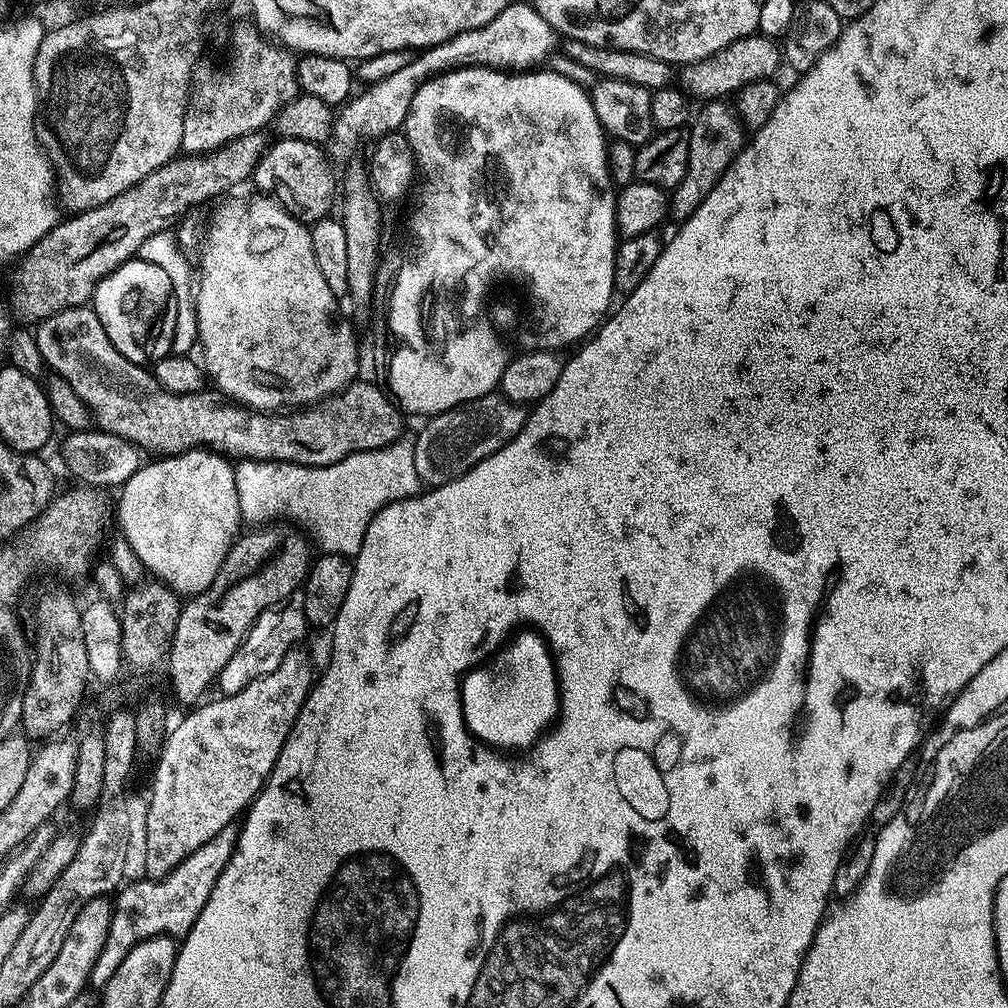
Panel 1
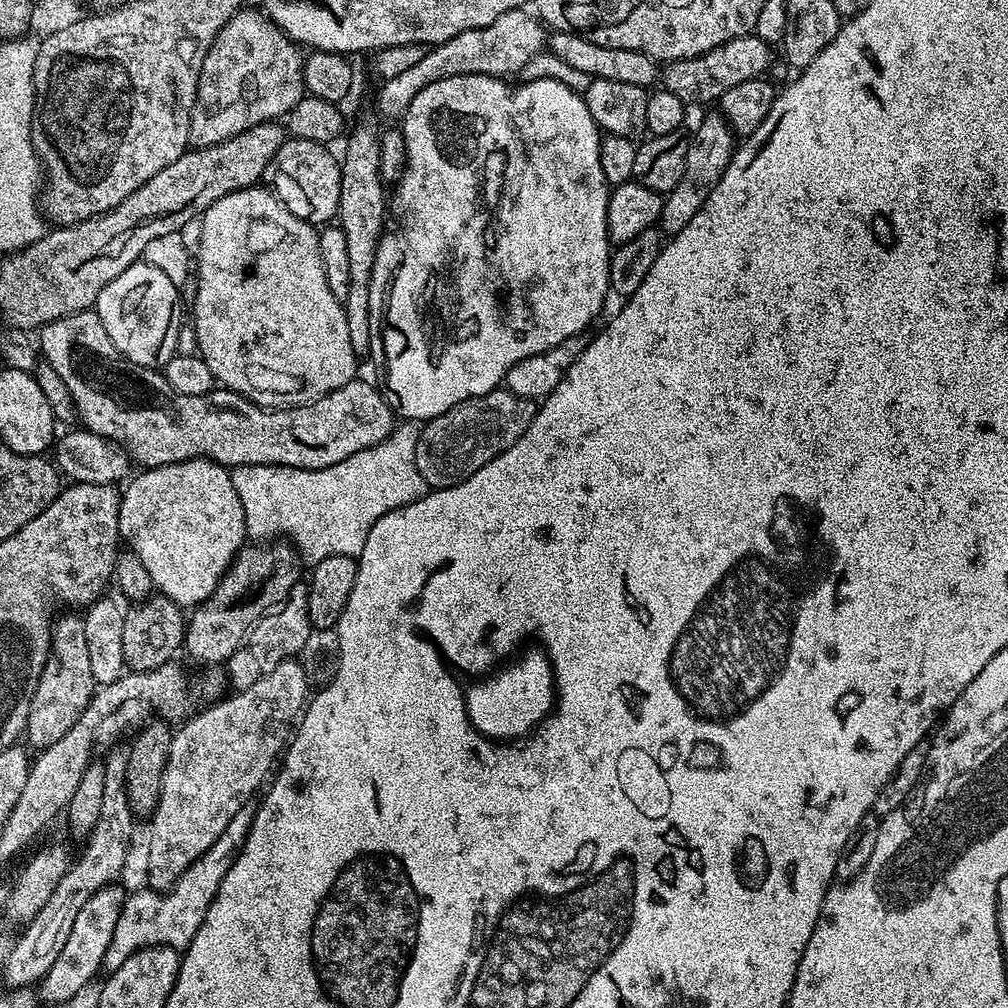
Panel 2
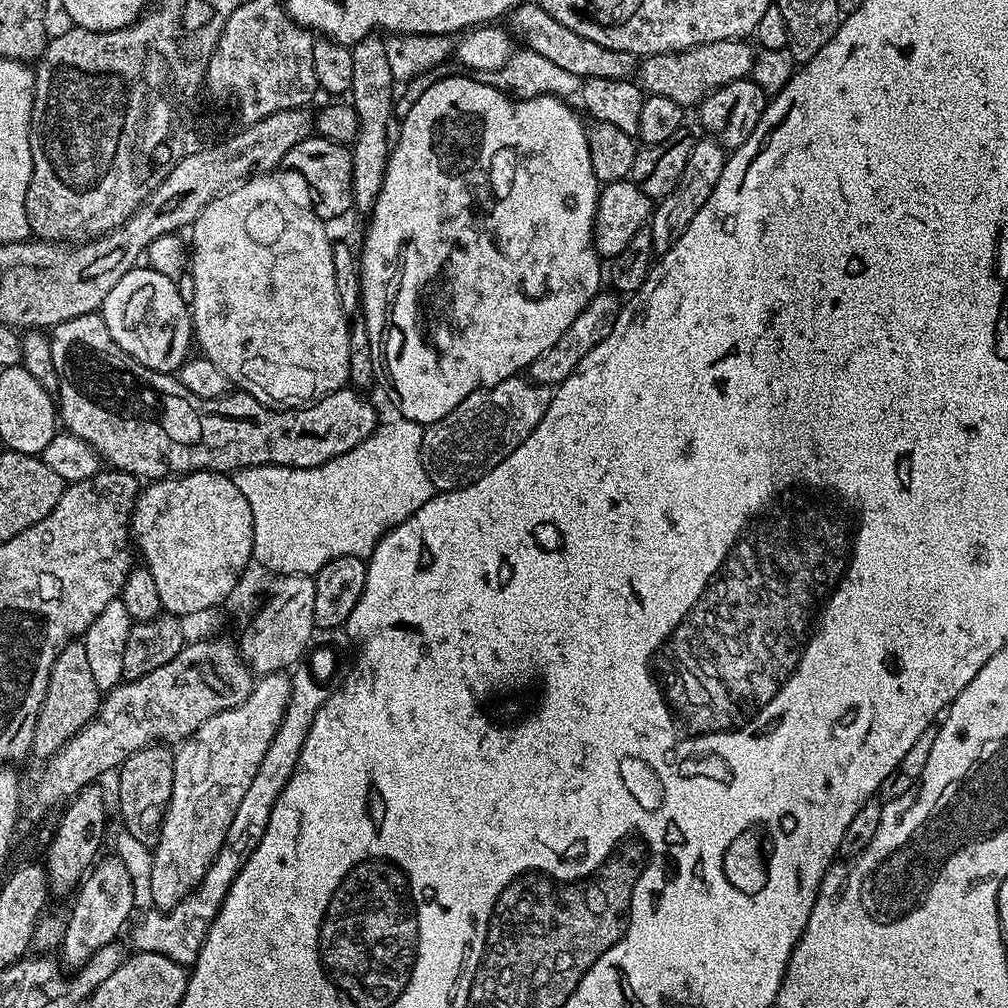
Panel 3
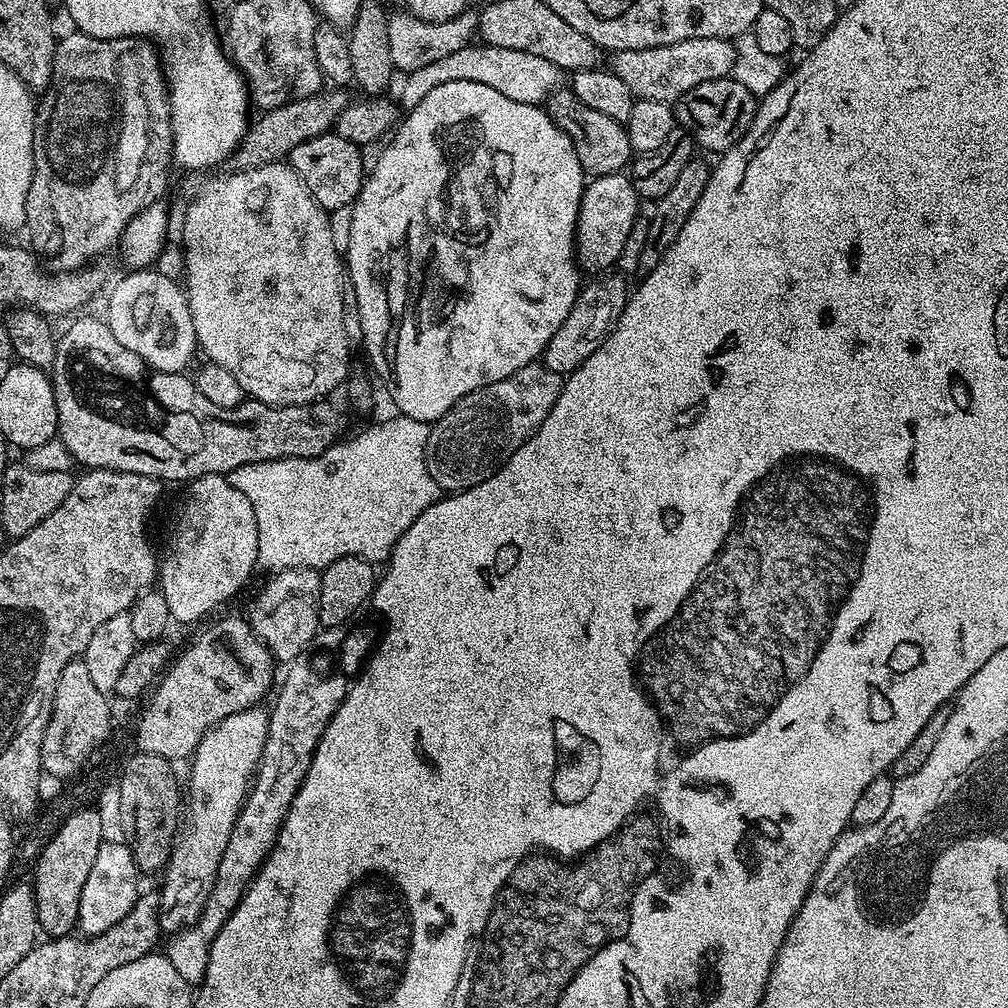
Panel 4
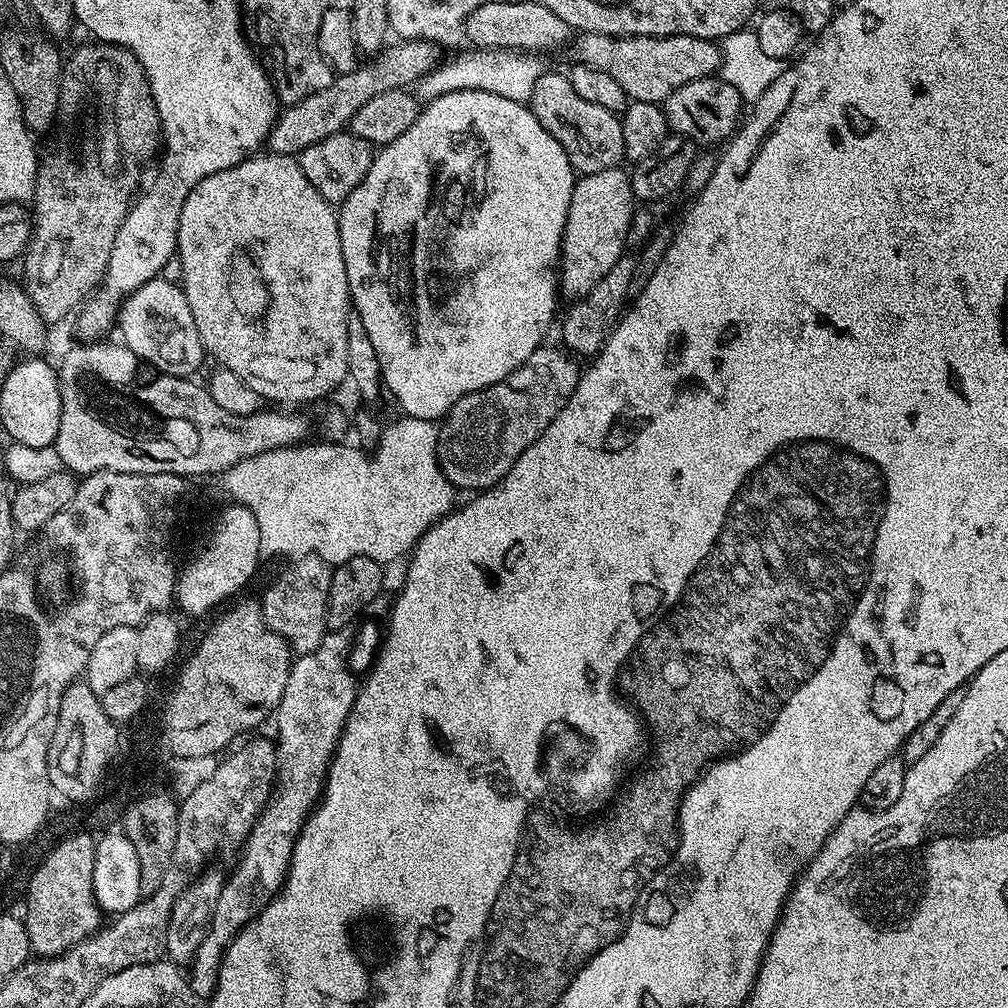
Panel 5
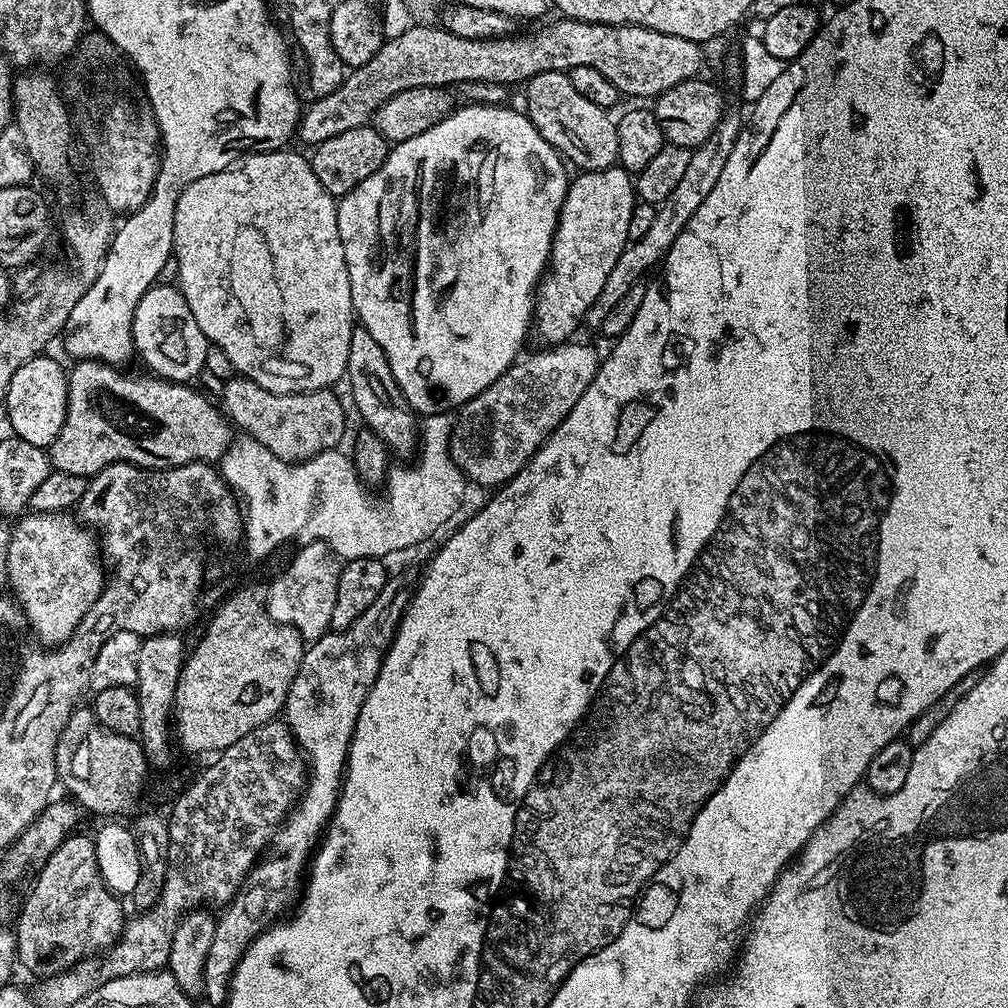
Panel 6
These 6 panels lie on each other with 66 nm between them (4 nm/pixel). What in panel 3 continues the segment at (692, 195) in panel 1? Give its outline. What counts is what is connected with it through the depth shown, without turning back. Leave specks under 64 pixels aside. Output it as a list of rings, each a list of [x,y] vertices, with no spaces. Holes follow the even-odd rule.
[[[711,138],[697,139],[692,146],[685,169],[678,178],[677,185],[663,199],[657,201],[649,217],[648,227],[651,230],[651,244],[655,253],[662,254],[682,236],[686,227],[693,221],[694,214],[701,209],[717,185],[725,168],[727,153],[719,141]]]

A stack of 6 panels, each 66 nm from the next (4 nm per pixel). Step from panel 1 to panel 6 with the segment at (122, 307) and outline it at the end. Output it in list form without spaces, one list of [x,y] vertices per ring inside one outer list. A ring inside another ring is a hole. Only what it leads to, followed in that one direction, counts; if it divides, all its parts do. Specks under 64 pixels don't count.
[[[157,283],[149,288],[138,302],[132,319],[132,346],[137,357],[144,359],[149,373],[161,380],[173,382],[192,382],[192,379],[204,368],[208,360],[210,345],[208,339],[198,330],[198,322],[194,322],[194,314],[190,314],[190,306],[186,306],[186,298],[180,293],[179,287],[171,284]]]

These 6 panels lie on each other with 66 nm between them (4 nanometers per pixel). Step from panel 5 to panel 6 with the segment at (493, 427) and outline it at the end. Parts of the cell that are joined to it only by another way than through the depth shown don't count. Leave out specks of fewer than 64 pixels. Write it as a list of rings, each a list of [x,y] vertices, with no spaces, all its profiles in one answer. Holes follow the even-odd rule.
[[[565,342],[555,346],[548,346],[543,349],[545,352],[532,352],[528,357],[525,355],[523,358],[517,359],[515,364],[511,364],[511,366],[505,370],[502,374],[502,378],[498,378],[498,382],[494,382],[486,390],[482,390],[482,394],[470,398],[465,404],[460,405],[452,422],[452,437],[450,438],[448,451],[452,461],[458,465],[461,472],[464,473],[465,477],[467,477],[471,483],[473,480],[474,483],[481,484],[482,487],[492,490],[499,485],[507,484],[509,480],[513,480],[522,470],[522,466],[526,466],[526,462],[529,458],[543,446],[549,434],[568,417],[570,410],[574,406],[574,402],[578,402],[578,398],[582,398],[582,394],[586,394],[586,386],[590,386],[590,382],[594,382],[594,374],[600,369],[602,356],[601,353],[596,353],[590,345],[576,343],[577,342]]]

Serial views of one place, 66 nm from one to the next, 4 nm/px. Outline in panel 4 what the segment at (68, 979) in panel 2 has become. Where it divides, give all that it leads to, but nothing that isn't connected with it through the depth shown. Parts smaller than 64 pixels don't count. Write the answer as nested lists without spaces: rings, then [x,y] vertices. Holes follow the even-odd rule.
[[[104,842],[98,850],[98,858],[94,858],[94,866],[86,877],[86,886],[82,886],[82,898],[78,902],[79,931],[85,937],[91,938],[98,934],[106,934],[110,926],[118,926],[126,914],[136,905],[136,876],[138,869],[132,851],[126,843]]]

